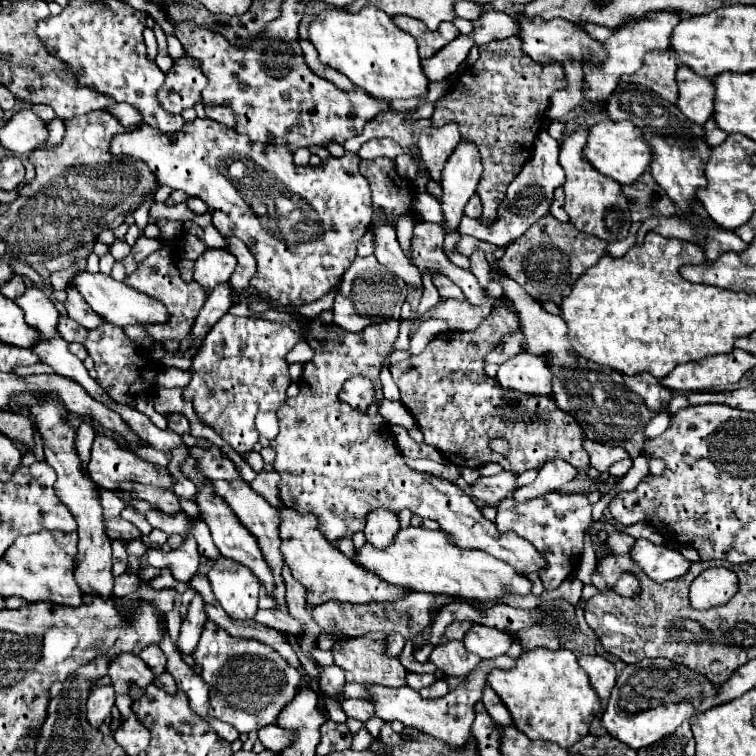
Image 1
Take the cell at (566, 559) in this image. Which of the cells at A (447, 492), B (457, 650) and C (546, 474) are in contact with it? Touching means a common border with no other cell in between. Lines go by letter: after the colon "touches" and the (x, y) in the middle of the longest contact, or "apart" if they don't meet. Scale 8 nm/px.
A: touches (526, 540)
B: apart
C: touches (533, 498)

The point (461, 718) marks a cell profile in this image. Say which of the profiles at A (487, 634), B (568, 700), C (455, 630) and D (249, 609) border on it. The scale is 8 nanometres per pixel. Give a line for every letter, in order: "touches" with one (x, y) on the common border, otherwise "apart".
A: touches (494, 657)
B: touches (501, 669)
C: apart
D: apart

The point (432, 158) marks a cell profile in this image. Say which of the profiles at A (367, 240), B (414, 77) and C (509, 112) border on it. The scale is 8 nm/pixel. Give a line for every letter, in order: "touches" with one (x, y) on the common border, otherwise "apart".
A: apart
B: apart
C: touches (448, 122)

